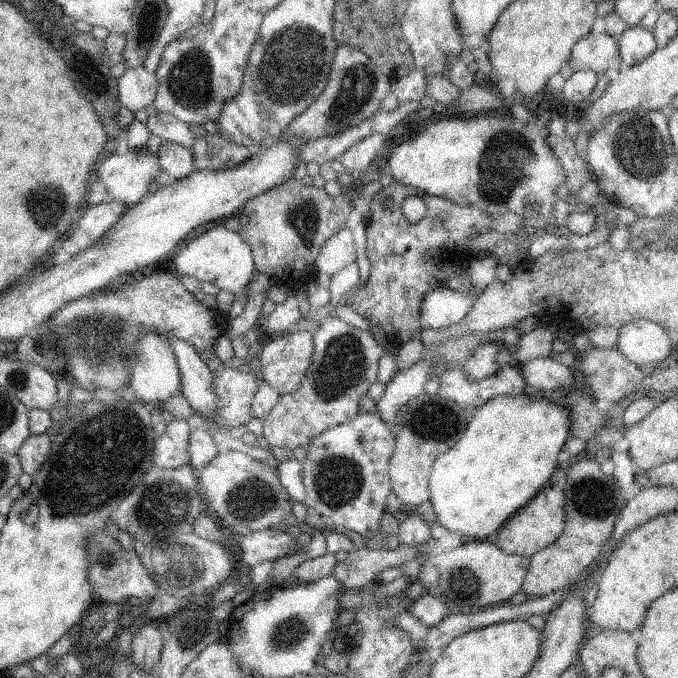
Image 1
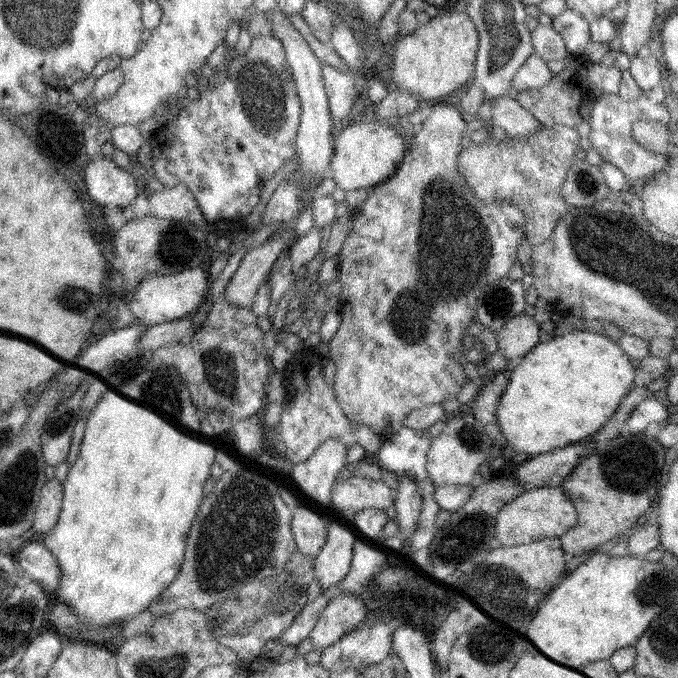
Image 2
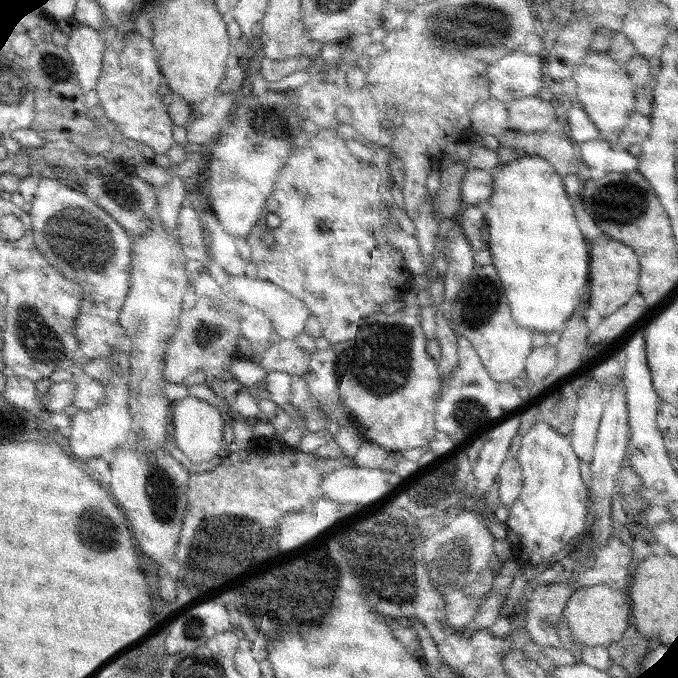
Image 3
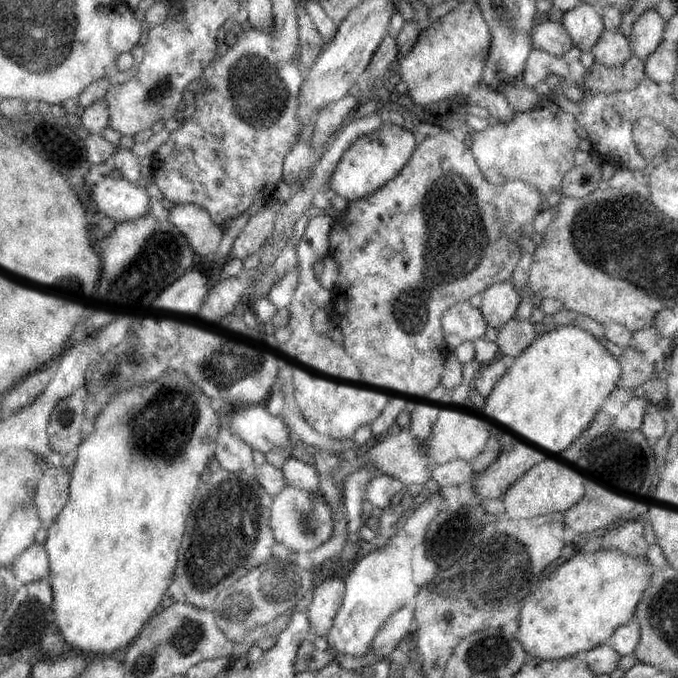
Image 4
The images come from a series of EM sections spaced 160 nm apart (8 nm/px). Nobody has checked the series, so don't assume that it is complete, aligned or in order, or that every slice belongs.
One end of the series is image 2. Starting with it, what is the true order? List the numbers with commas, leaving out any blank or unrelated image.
2, 4, 3, 1

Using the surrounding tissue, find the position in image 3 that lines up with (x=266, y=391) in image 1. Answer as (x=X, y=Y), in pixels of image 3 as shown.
(x=354, y=432)

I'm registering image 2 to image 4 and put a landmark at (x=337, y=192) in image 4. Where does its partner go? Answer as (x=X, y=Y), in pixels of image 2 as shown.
(x=343, y=185)

